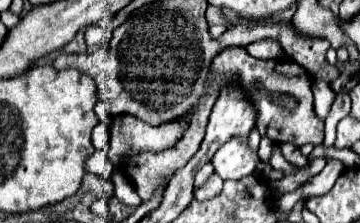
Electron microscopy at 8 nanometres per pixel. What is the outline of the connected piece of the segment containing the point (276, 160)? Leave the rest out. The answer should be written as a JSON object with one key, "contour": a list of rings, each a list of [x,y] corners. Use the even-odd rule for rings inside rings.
{"contour":[[[277,145],[274,146],[269,164],[273,169],[282,170],[285,175],[291,174],[300,169],[286,161]]]}

